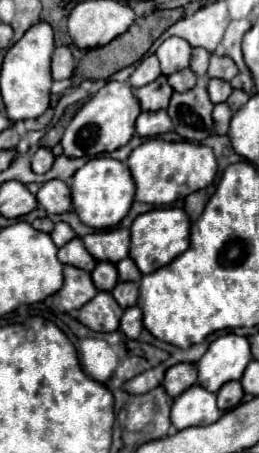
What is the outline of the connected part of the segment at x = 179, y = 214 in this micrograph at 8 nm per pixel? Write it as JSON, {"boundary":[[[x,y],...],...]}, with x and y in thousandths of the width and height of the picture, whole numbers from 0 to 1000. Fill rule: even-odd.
{"boundary":[[[587,461],[517,483],[502,501],[502,567],[533,585],[548,607],[579,607],[587,598],[649,585],[672,567],[710,558],[734,541],[734,483],[710,461]]]}

